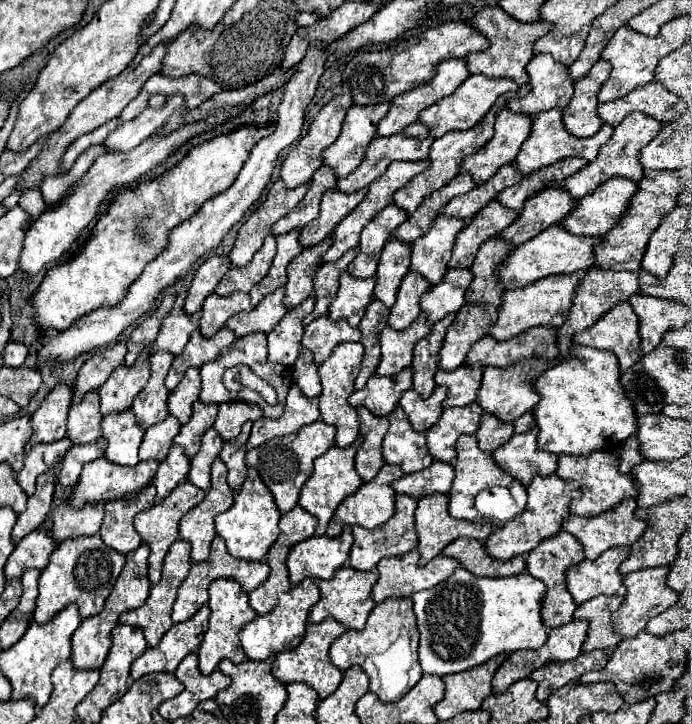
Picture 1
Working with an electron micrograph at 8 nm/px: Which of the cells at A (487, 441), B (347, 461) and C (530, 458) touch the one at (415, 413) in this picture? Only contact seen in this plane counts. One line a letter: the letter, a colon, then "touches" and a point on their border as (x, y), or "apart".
A: apart
B: apart
C: apart

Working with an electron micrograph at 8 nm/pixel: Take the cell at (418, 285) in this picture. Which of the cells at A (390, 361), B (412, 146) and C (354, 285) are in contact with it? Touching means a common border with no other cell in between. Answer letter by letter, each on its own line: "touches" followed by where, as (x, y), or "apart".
A: touches (405, 327)
B: apart
C: apart

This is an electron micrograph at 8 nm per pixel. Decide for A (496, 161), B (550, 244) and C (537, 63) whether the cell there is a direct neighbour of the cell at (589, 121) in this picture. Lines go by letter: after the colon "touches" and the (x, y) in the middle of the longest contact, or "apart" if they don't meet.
A: apart
B: apart
C: touches (572, 95)

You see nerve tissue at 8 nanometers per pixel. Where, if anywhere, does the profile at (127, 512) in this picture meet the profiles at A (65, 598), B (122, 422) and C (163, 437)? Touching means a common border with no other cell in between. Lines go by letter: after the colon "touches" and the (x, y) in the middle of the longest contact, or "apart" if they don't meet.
A: touches (110, 546)
B: apart
C: apart

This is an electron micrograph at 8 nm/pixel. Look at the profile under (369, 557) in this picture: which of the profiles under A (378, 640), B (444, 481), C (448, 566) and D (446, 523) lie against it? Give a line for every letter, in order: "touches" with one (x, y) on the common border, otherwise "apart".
A: apart
B: touches (407, 495)
C: touches (394, 556)
D: touches (415, 525)

